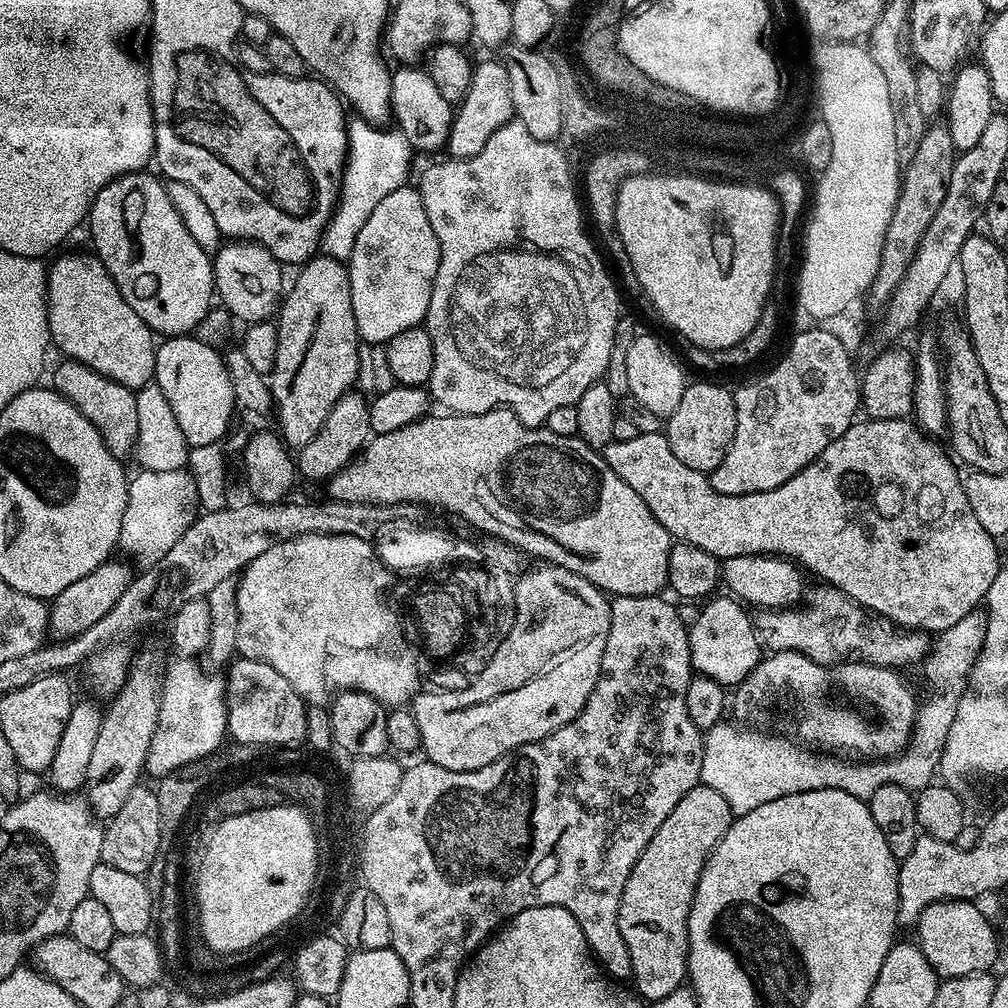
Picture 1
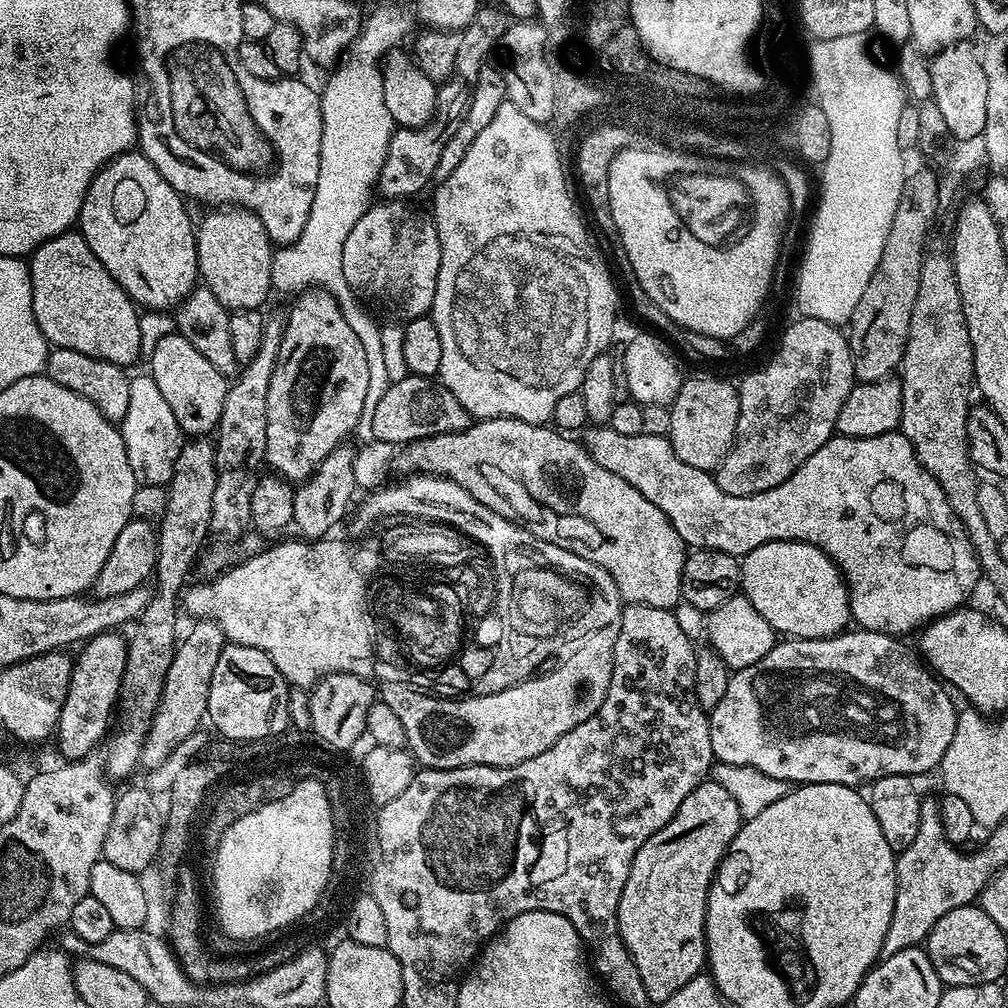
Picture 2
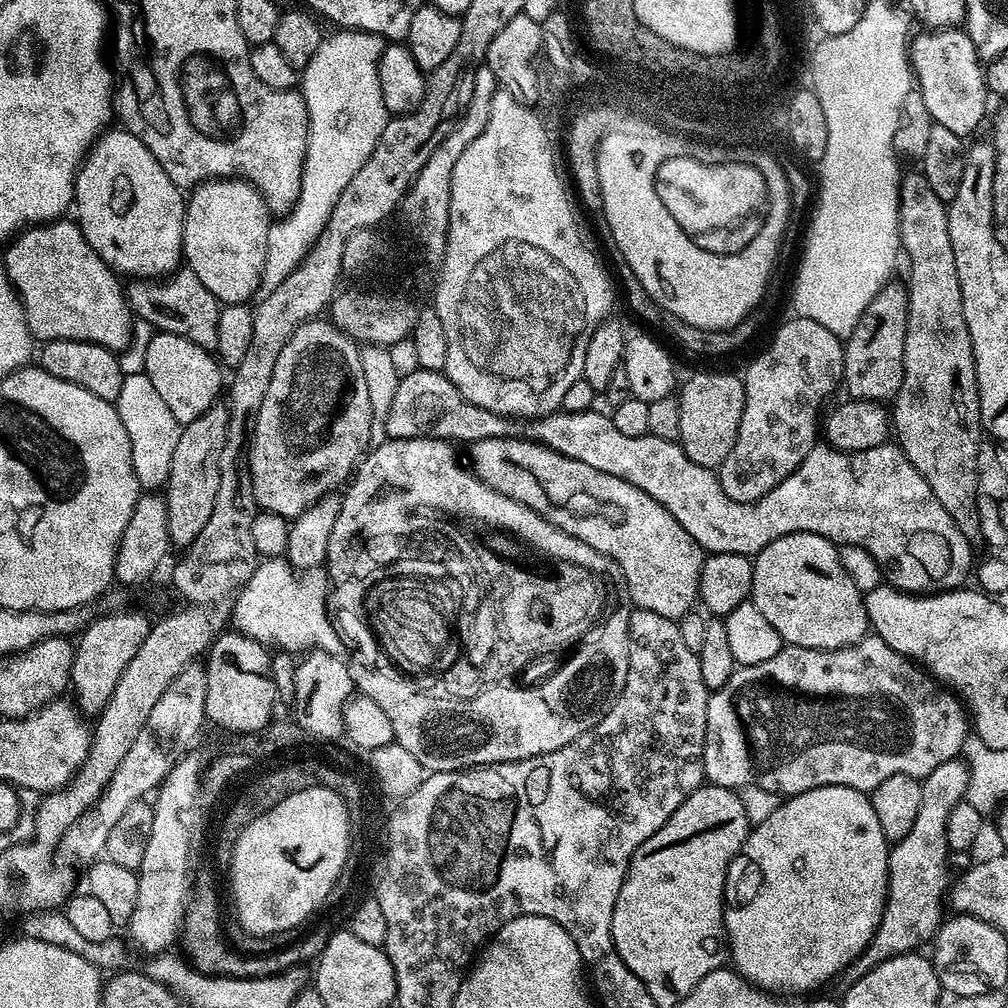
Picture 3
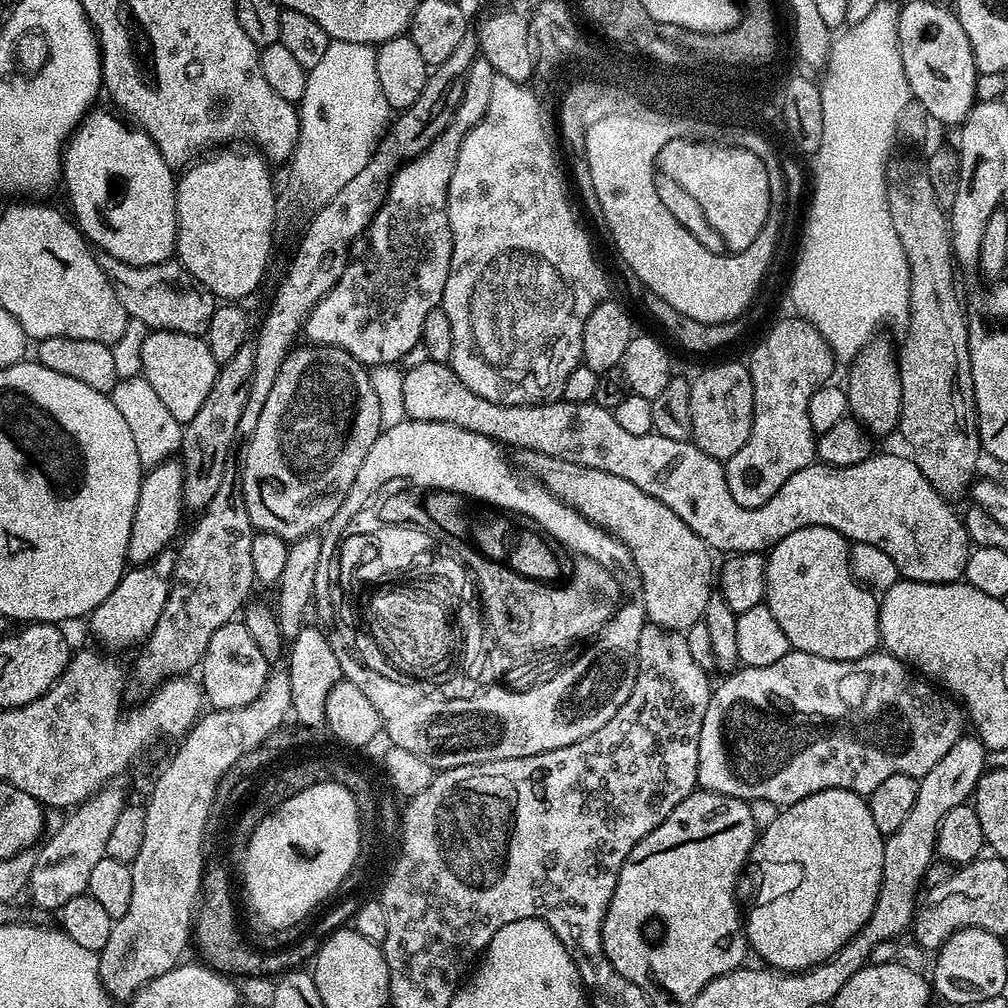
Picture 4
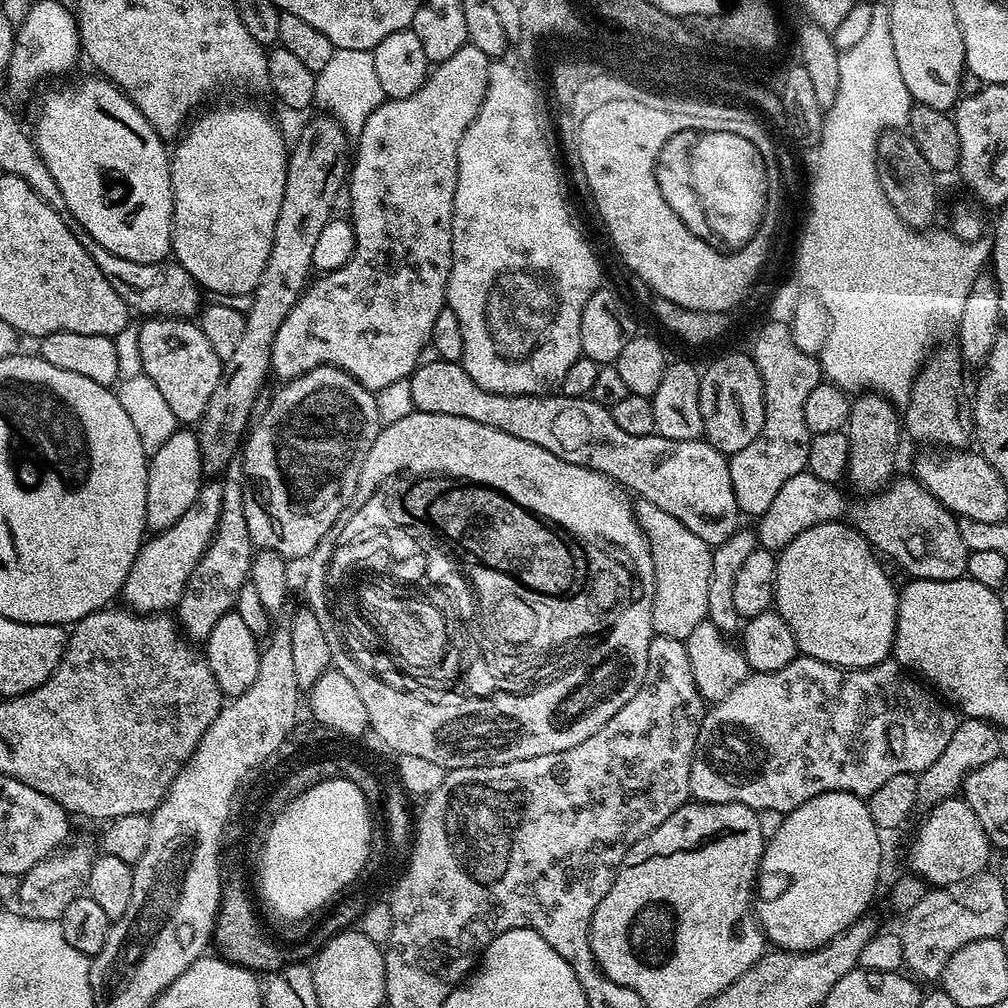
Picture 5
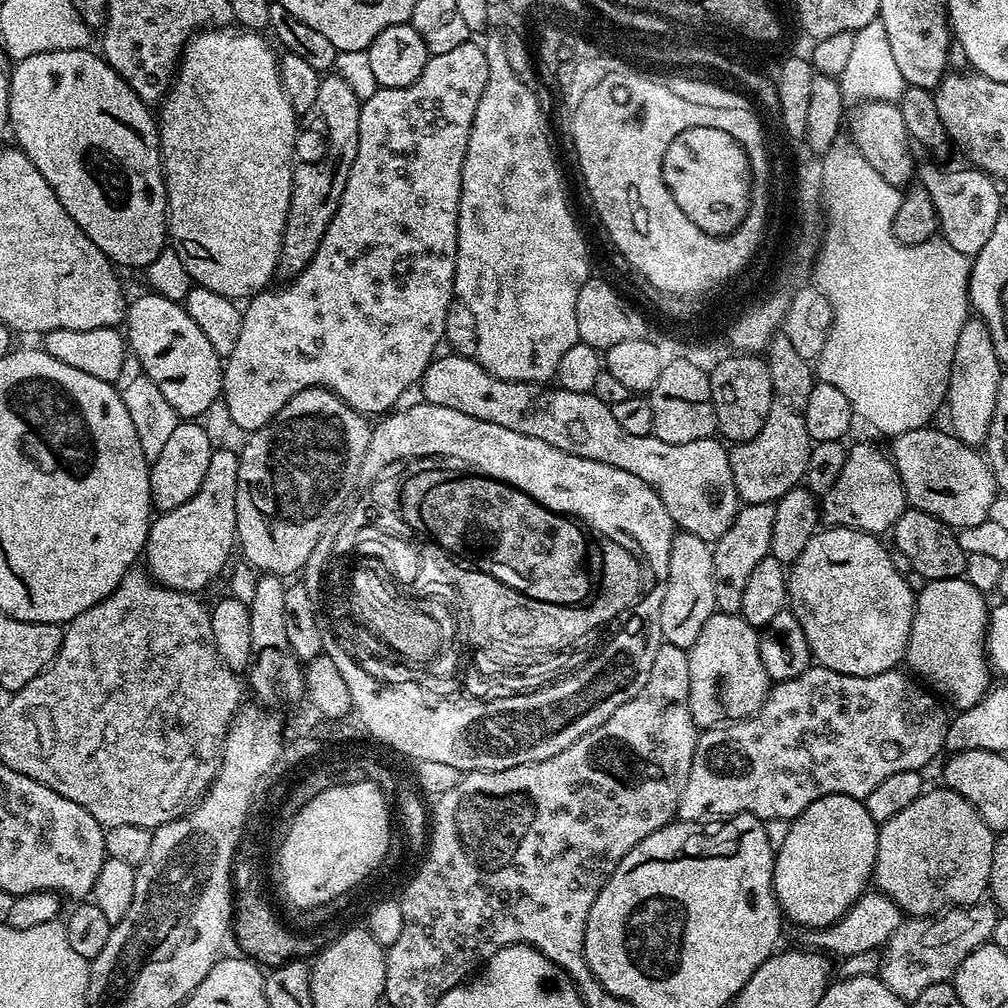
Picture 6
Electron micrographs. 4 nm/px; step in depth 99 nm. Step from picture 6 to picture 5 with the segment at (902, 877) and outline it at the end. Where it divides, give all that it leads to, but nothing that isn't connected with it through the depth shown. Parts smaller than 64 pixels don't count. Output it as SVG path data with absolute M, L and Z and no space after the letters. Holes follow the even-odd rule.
M962 798L943 800L927 809L924 821L908 848L907 866L928 886L959 886L989 867L988 835L978 822L978 814Z

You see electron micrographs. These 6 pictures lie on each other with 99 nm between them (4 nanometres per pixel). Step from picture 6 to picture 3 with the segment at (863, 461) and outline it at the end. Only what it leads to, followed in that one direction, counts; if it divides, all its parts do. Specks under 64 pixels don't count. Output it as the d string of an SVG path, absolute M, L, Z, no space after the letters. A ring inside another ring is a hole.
M889 282L885 284L884 288L882 290L878 290L878 294L872 301L870 302L870 306L866 306L866 310L862 314L862 318L858 318L858 326L854 326L854 330L851 332L851 334L846 338L846 343L844 344L844 378L842 381L842 388L843 391L848 391L849 393L847 394L851 399L854 400L874 400L877 402L888 402L895 397L895 394L897 390L902 386L902 374L904 373L904 351L906 350L906 318L908 317L908 290L907 287L903 283L896 284L897 282Z

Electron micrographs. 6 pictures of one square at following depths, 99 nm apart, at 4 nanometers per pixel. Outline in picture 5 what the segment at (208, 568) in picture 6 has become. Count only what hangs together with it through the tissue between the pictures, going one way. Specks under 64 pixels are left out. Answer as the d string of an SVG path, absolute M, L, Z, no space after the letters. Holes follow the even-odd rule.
M205 483L201 487L194 506L190 506L190 510L186 510L186 514L182 514L182 518L178 518L178 522L174 522L174 526L145 539L144 543L140 545L138 554L134 558L134 566L130 566L130 574L122 589L122 600L125 600L123 603L129 609L140 614L168 614L180 603L182 594L186 590L186 582L190 578L194 566L198 566L202 554L208 549L208 543L211 542L214 530L218 526L218 514L222 514L223 490L223 483Z

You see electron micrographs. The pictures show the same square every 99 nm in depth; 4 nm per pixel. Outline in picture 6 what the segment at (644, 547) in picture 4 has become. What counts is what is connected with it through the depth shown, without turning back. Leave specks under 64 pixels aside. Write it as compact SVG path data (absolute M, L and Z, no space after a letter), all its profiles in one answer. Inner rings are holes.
M677 531L672 538L672 557L668 567L668 582L664 585L660 625L664 640L685 650L698 642L698 633L706 626L706 618L716 611L714 602L714 558L712 544L689 532Z

